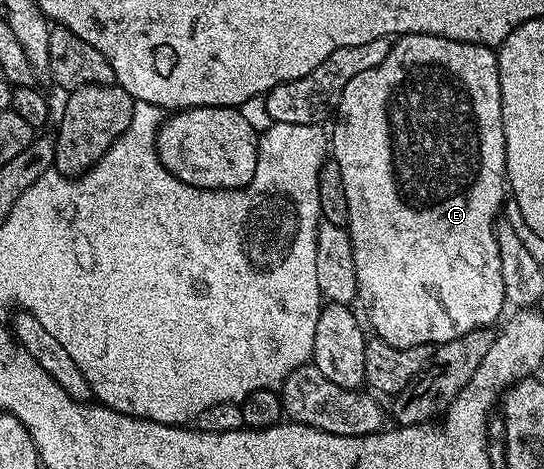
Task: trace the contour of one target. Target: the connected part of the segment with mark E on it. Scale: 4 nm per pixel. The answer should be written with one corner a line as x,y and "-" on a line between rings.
403,33
403,34
401,34
401,36
399,36
399,37
398,37
398,38
397,38
397,40
395,40
395,41
394,41
394,42
393,42
393,44
391,44
391,46
390,46
390,50
389,50
389,51
388,51
388,55
387,55
387,56
386,56
386,57
385,57
385,58
384,58
384,63
380,63
380,67
372,67
372,71
360,71
360,75
352,75
352,79
348,79
348,87
344,87
344,91
343,91
343,92
342,92
342,98
341,98
341,99
340,99
340,103
339,103
339,104
338,104
338,108
337,108
337,110
336,110
336,118
337,118
337,117
338,117
338,126
336,126
336,127
335,127
335,129
334,129
334,133
333,133
333,129
332,129
332,159
333,159
333,160
334,160
334,161
335,161
335,163
336,163
336,164
337,164
337,165
338,165
338,166
339,166
339,167
340,167
340,168
342,168
342,174
343,174
343,175
344,175
344,195
345,195
345,196
346,196
346,198
347,198
347,199
348,199
348,228
349,228
349,230
350,230
350,238
351,238
351,239
352,239
352,259
356,259
356,283
357,283
357,284
358,284
358,295
357,295
357,300
358,300
358,301
359,301
359,302
361,302
361,301
362,301
362,305
363,305
363,307
364,307
364,308
366,308
366,317
367,317
367,318
366,318
366,317
365,317
365,320
366,320
366,321
367,321
367,322
368,322
368,325
369,325
369,321
368,321
368,320
370,320
370,325
371,325
371,327
372,327
372,328
374,328
374,333
373,333
373,336
374,336
374,337
375,337
375,338
377,338
377,340
380,340
380,341
383,341
383,342
384,342
384,343
388,343
388,344
389,344
389,345
391,345
391,346
392,346
392,347
420,347
420,346
421,346
421,345
432,345
432,346
435,346
435,347
437,347
437,346
439,346
439,345
443,345
443,344
444,344
444,343
448,343
448,342
449,342
449,341
451,341
451,340
452,340
452,339
456,339
456,338
457,338
457,337
459,337
459,336
460,336
460,335
464,335
464,334
465,334
465,333
467,333
467,332
468,332
468,331
472,331
472,330
473,330
473,329
481,329
481,328
483,328
483,327
490,327
490,326
493,326
493,325
494,325
494,324
495,324
495,323
494,323
494,322
493,322
493,321
494,321
494,320
496,320
496,319
497,319
497,317
498,317
498,316
500,316
500,315
501,315
501,313
502,313
502,308
504,308
504,307
505,307
505,308
507,308
507,305
508,305
508,302
507,302
507,300
506,300
506,292
505,292
505,291
504,291
504,279
503,279
503,278
502,278
502,276
500,276
500,247
499,247
499,246
498,246
498,243
497,243
497,241
496,241
496,235
495,235
495,234
494,234
494,223
495,223
495,221
497,221
497,220
499,220
499,217
500,217
500,214
501,214
501,213
502,213
502,212
503,212
503,209
504,209
504,202
505,202
505,201
506,201
506,200
507,200
507,197
508,197
508,182
507,182
507,179
506,179
506,144
505,144
505,143
504,143
504,123
503,123
503,122
502,122
502,100
501,100
501,99
500,99
500,71
499,71
499,70
498,70
498,54
497,54
497,52
495,52
495,50
494,50
494,49
493,49
493,48
491,48
491,46
488,46
488,45
477,45
477,44
476,44
476,43
464,43
464,42
463,42
463,41
457,41
457,40
456,40
456,39
444,39
444,38
443,38
443,37
437,37
437,36
436,36
436,35
424,35
424,34
423,34
423,33

